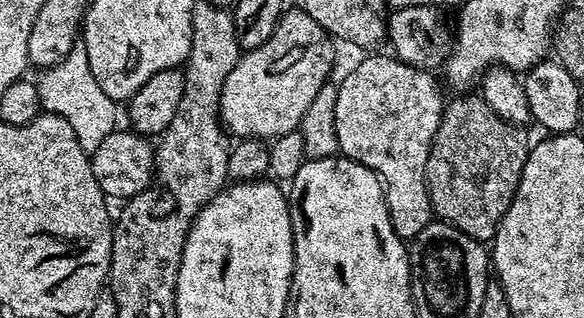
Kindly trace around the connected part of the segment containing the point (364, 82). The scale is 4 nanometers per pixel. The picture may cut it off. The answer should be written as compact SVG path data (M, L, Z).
M369 54L362 61L362 65L358 69L351 71L345 80L338 83L338 105L334 109L334 121L336 122L336 132L338 133L338 145L340 146L339 154L346 159L353 159L362 165L366 165L375 175L377 175L384 185L384 199L388 203L388 212L390 213L390 225L394 225L394 233L398 233L398 237L405 241L415 240L418 233L422 233L422 229L426 229L428 223L433 222L434 212L432 202L428 196L428 186L424 180L424 170L426 169L426 161L428 154L432 148L434 137L438 133L438 125L440 118L446 106L445 96L440 96L440 87L436 84L436 79L428 71L423 71L423 66L406 63L400 58L387 55Z

